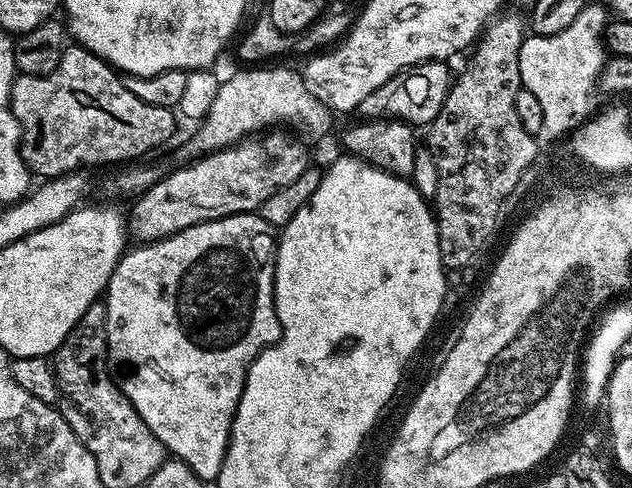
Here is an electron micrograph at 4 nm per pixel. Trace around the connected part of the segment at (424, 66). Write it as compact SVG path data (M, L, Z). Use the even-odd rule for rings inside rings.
M433 59L427 63L418 63L415 67L407 67L405 71L396 73L380 89L368 93L364 101L360 101L357 114L366 121L379 119L398 119L402 123L408 123L415 129L425 128L433 123L440 113L444 101L448 97L452 86L451 64L446 61Z

